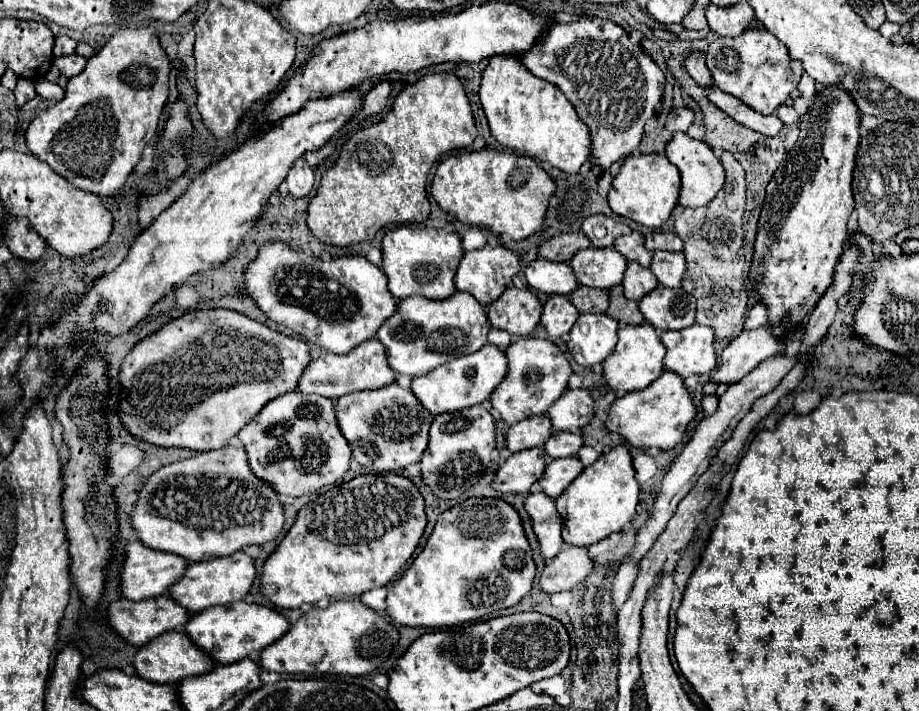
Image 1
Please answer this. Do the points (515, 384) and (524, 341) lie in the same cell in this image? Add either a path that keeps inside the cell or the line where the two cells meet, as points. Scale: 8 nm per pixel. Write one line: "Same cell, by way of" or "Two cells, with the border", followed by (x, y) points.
Same cell, by way of (517, 362)

